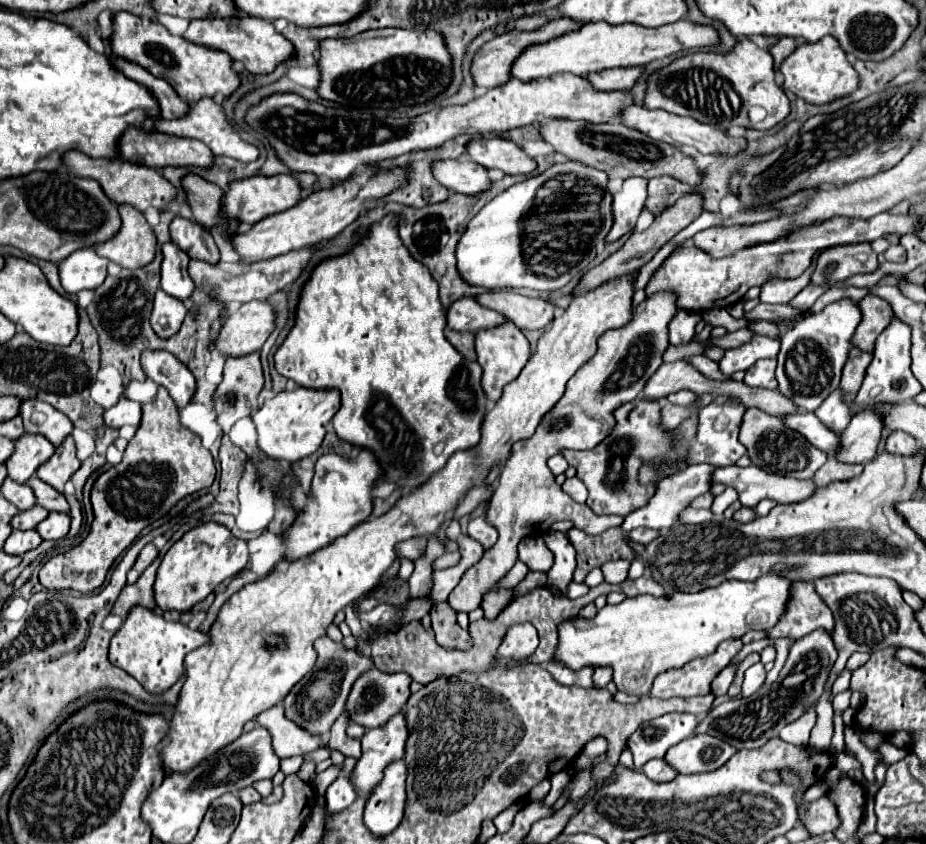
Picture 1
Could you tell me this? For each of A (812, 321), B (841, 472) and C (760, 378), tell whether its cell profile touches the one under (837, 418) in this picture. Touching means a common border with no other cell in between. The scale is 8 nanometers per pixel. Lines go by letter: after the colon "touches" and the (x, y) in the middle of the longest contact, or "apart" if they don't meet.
A: touches (826, 397)
B: apart
C: apart

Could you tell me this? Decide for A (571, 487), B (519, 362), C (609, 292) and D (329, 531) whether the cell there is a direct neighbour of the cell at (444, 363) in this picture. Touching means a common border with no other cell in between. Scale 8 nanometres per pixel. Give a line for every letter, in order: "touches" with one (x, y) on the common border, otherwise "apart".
A: apart
B: touches (481, 379)
C: touches (451, 455)
D: touches (376, 460)

